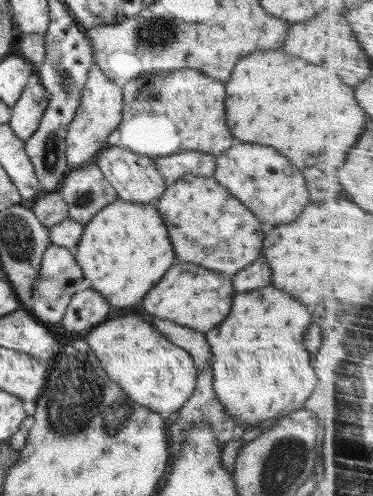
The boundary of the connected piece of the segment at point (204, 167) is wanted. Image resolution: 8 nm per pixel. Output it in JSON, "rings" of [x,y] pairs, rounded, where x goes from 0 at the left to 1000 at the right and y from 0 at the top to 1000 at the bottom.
{"rings":[[[496,306],[416,317],[410,327],[421,333],[421,347],[456,369],[491,359],[491,351],[517,351],[550,359],[571,357],[582,317],[555,308]]]}

